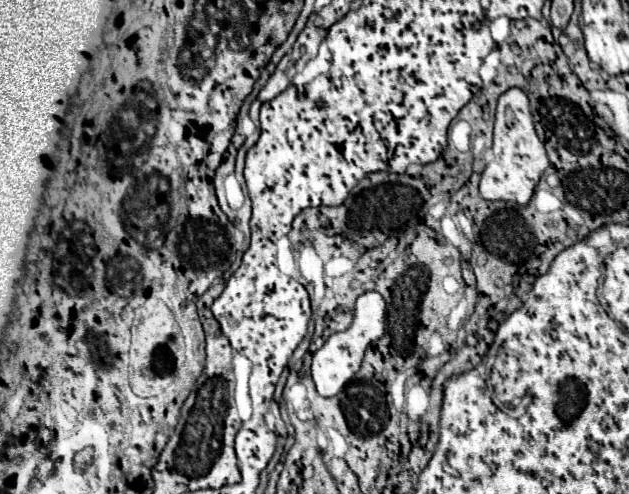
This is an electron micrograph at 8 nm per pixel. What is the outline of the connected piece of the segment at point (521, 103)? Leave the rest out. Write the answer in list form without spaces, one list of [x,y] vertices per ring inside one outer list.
[[[510,88],[498,100],[492,154],[494,158],[486,164],[480,178],[480,196],[488,202],[504,200],[510,204],[528,206],[534,196],[534,188],[540,182],[540,176],[550,166],[550,162],[548,162],[544,144],[534,132],[528,98],[520,88]]]

